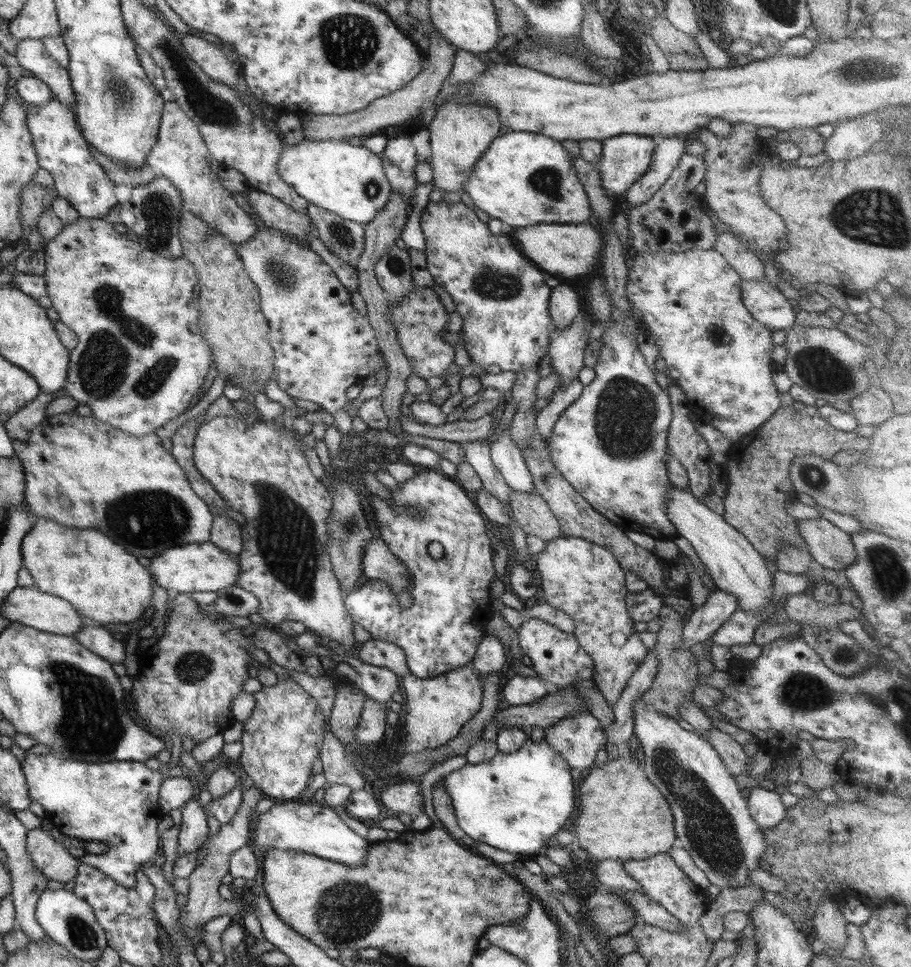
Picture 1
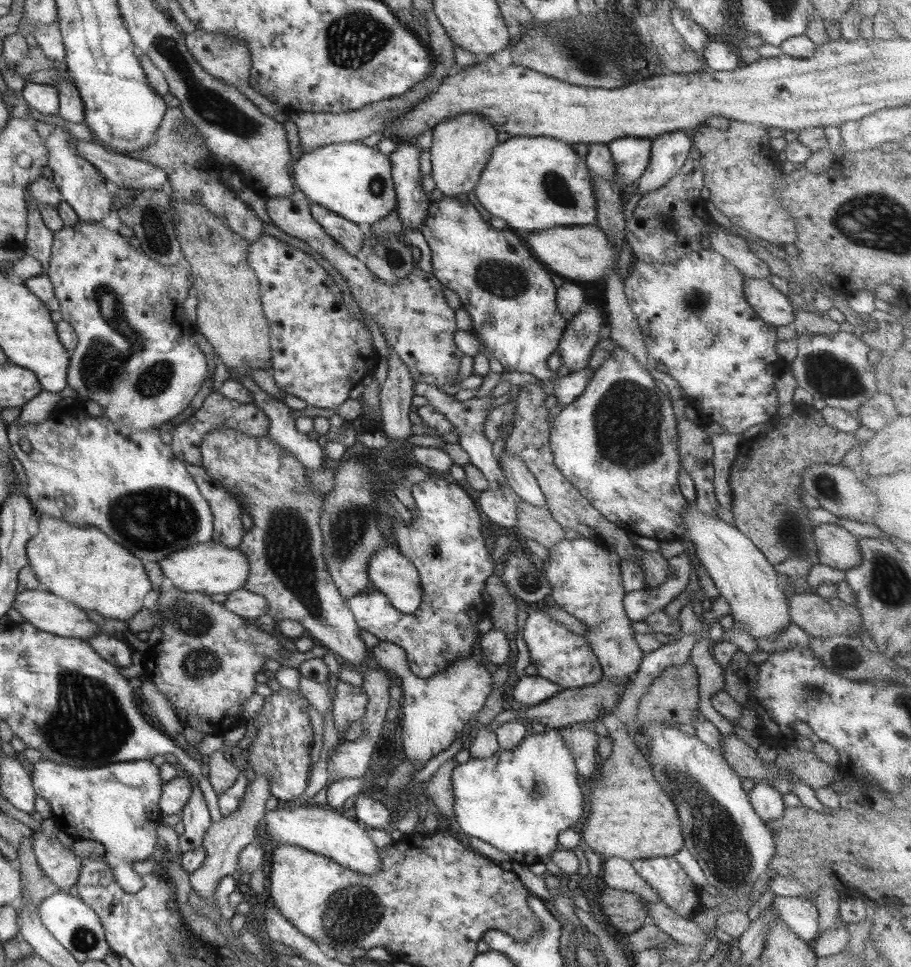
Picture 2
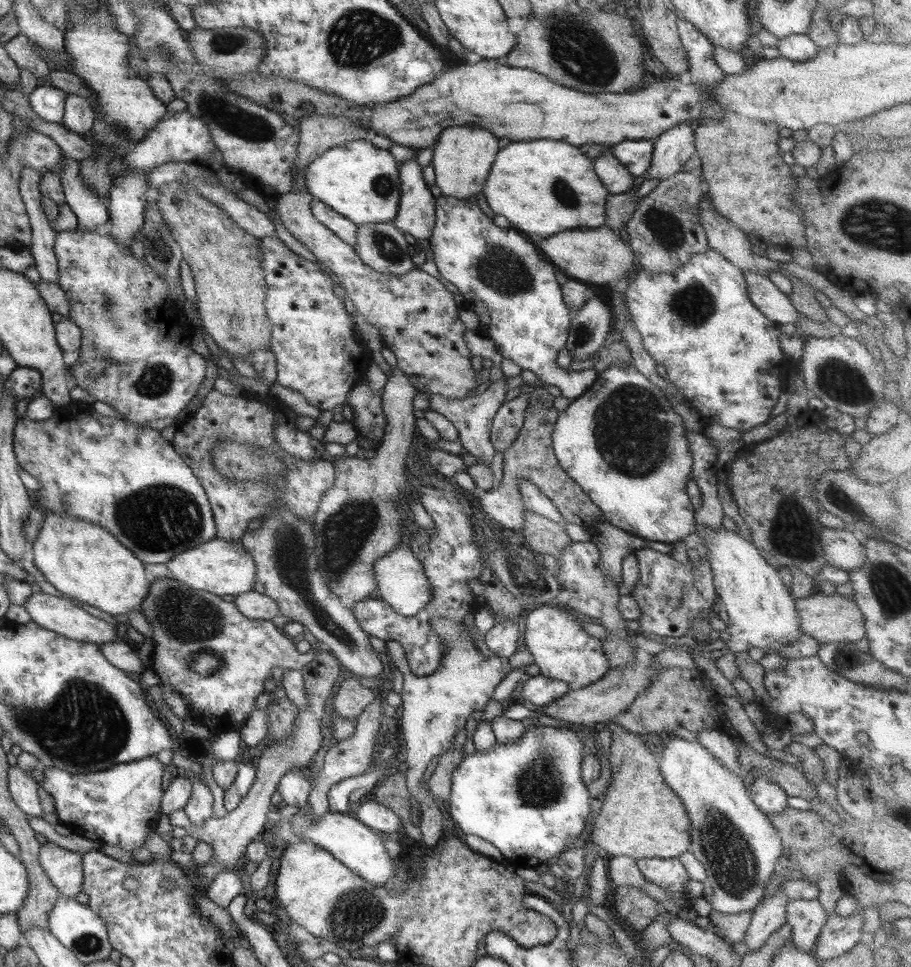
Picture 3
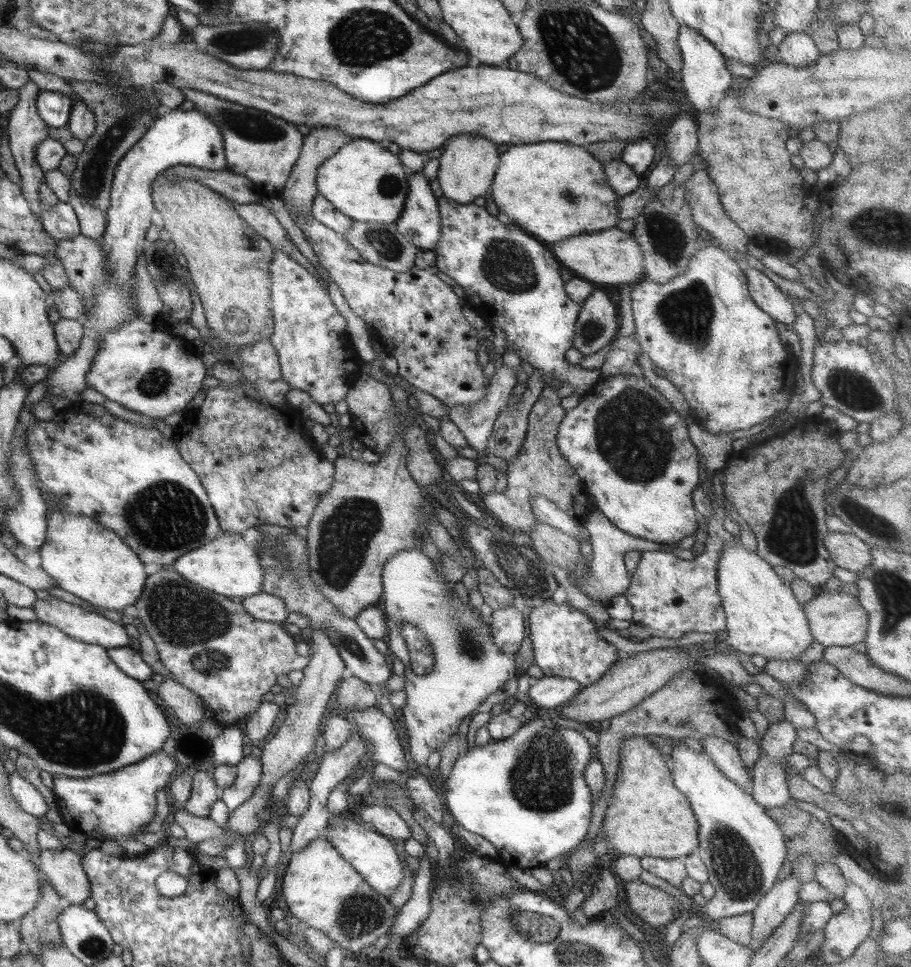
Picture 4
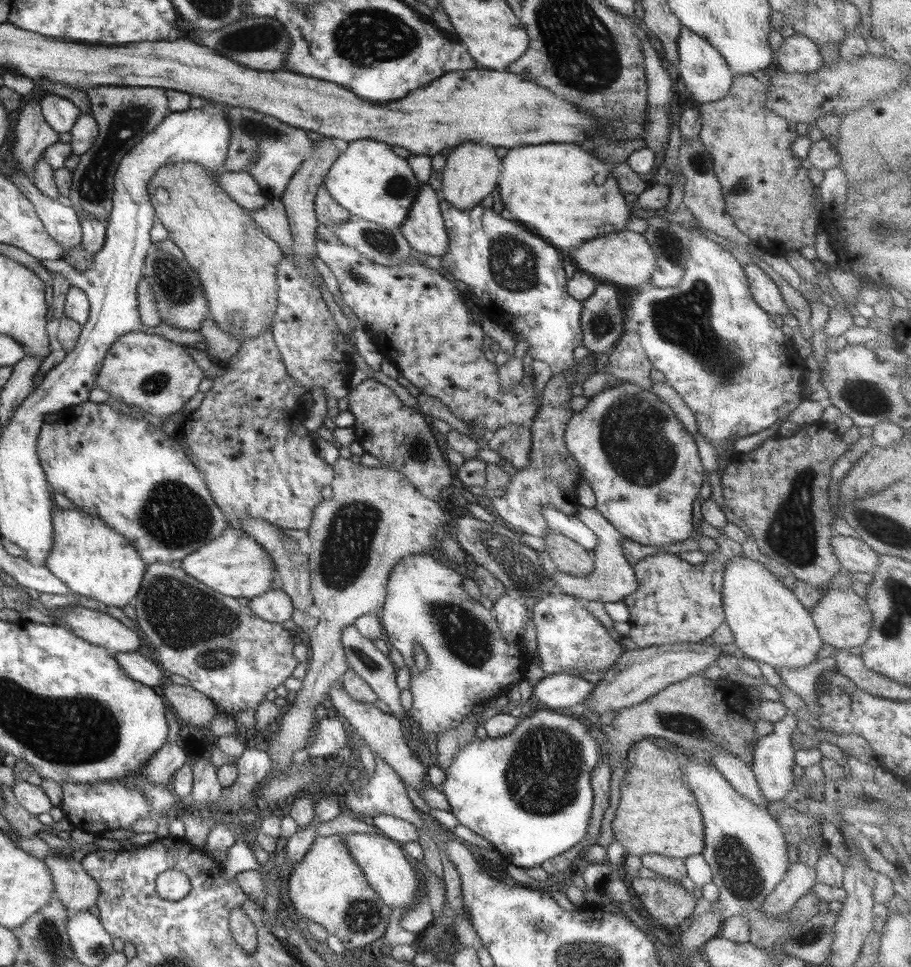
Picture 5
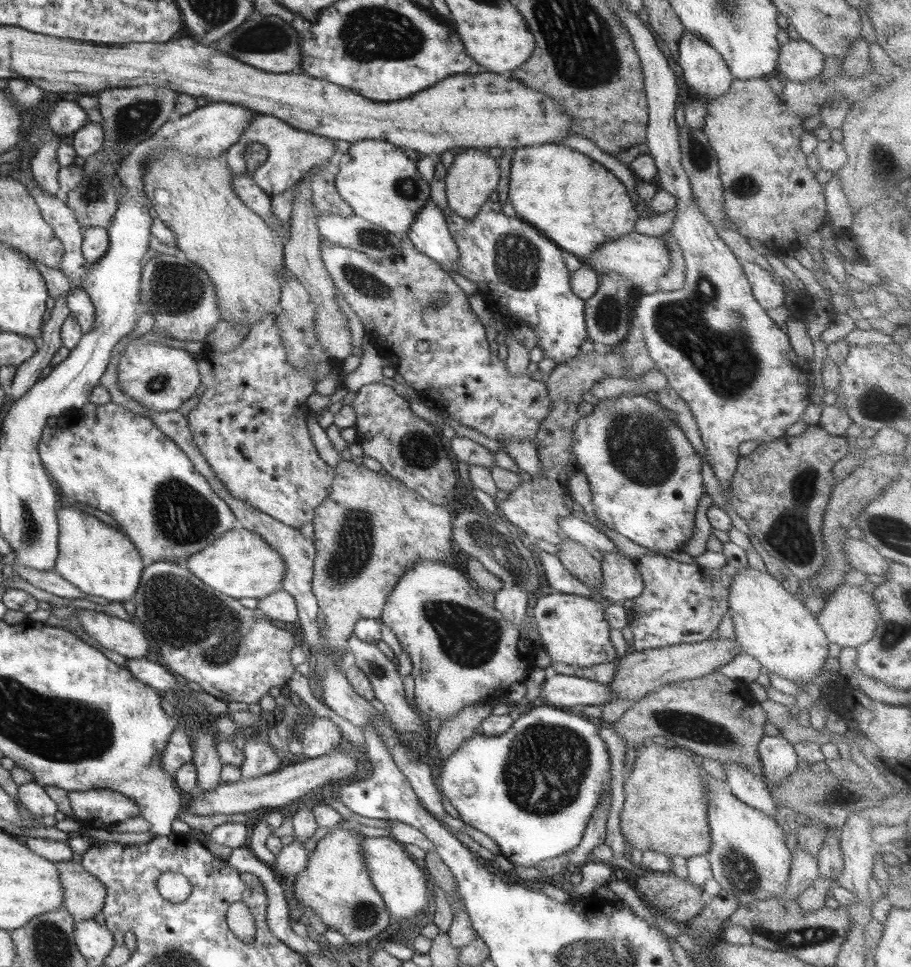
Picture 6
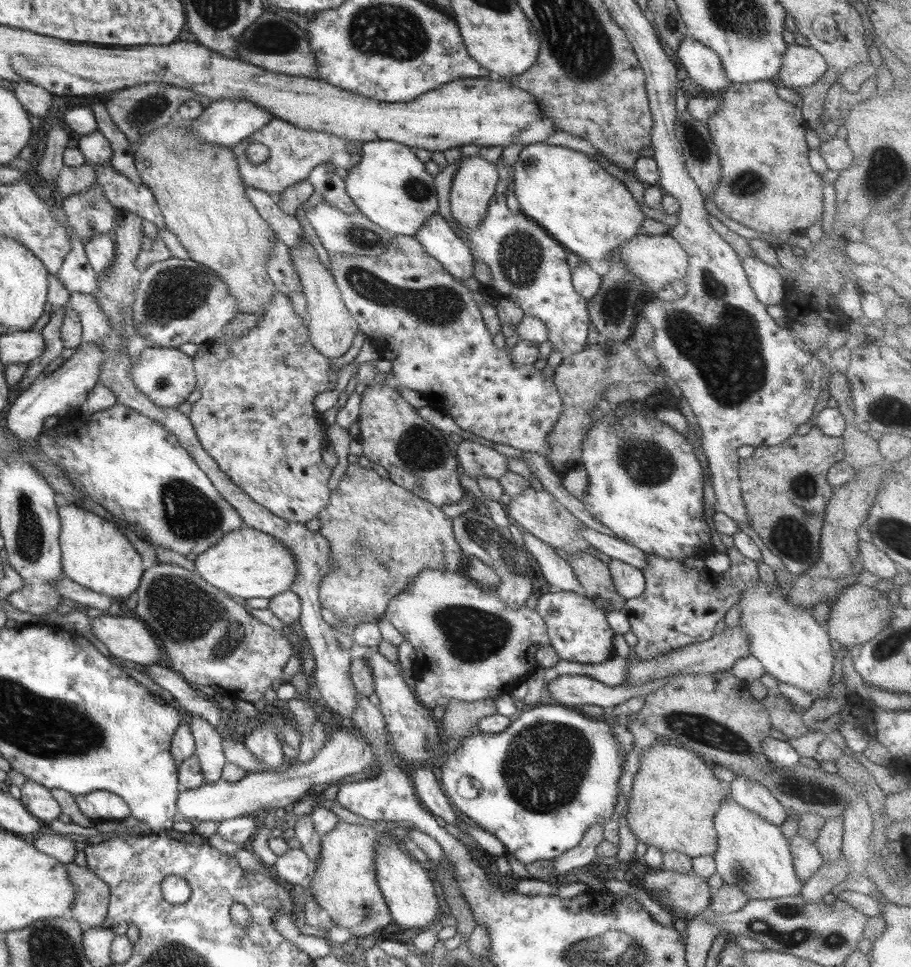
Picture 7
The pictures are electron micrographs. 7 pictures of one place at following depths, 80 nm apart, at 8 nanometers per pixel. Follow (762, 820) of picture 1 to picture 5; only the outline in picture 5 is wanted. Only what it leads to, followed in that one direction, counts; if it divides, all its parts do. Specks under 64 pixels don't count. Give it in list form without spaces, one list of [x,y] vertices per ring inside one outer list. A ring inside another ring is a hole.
[[[788,713],[780,722],[774,723],[772,733],[758,739],[756,750],[751,762],[751,769],[758,780],[762,797],[766,799],[763,806],[767,807],[770,803],[784,801],[784,797],[788,795],[788,791],[792,789],[798,770],[794,763],[794,745],[792,735],[796,733],[799,718],[792,713]]]

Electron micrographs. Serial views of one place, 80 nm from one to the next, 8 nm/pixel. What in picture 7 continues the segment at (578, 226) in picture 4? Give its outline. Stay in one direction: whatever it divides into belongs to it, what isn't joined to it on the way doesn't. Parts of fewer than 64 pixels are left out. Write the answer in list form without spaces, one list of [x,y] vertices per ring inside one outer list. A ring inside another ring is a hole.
[[[546,143],[524,145],[514,168],[514,195],[520,205],[519,212],[532,219],[564,249],[580,256],[584,261],[608,259],[612,252],[630,242],[639,234],[646,218],[628,188],[591,157],[582,152]]]

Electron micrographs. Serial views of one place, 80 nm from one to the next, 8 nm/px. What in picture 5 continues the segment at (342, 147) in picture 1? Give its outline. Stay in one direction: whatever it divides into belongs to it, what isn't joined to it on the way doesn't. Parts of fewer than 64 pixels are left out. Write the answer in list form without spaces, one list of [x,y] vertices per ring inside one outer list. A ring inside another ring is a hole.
[[[355,140],[348,143],[346,151],[332,164],[323,179],[326,191],[340,207],[350,212],[352,217],[380,224],[383,228],[399,229],[414,204],[420,181],[406,158],[396,155],[393,146],[377,140]]]

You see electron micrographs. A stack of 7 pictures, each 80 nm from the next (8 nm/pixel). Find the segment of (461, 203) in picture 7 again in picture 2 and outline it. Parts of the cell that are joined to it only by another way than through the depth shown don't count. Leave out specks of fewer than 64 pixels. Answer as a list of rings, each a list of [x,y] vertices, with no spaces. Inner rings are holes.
[[[462,113],[435,124],[431,131],[431,176],[436,189],[448,197],[473,192],[486,164],[490,162],[494,147],[499,143],[497,128],[485,116],[478,113]]]

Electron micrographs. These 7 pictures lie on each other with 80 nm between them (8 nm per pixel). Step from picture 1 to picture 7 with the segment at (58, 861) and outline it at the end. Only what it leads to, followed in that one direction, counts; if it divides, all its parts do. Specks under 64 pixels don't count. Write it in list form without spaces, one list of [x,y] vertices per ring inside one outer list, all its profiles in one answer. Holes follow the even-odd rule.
[[[65,864],[69,877],[75,888],[75,897],[71,908],[73,920],[78,921],[82,929],[103,928],[104,918],[110,898],[110,887],[90,869],[76,865]]]

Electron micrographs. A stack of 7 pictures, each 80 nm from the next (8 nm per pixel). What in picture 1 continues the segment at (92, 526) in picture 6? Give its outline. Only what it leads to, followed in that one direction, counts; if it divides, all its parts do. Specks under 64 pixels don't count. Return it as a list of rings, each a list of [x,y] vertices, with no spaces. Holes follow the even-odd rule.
[[[38,517],[22,540],[22,568],[33,576],[35,587],[69,601],[87,622],[99,626],[134,622],[149,607],[153,594],[149,568],[106,534]]]

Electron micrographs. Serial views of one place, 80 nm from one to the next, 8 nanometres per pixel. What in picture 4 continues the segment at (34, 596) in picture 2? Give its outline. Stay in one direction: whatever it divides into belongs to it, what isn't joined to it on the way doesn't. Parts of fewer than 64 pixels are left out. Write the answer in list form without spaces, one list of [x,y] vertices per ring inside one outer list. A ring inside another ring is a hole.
[[[36,599],[31,607],[37,616],[37,620],[42,624],[48,624],[60,628],[62,632],[68,633],[78,641],[84,641],[86,644],[101,645],[109,650],[110,648],[128,648],[134,646],[132,637],[127,633],[127,627],[121,622],[115,622],[104,615],[95,611],[86,611],[84,608],[65,602],[61,599]]]

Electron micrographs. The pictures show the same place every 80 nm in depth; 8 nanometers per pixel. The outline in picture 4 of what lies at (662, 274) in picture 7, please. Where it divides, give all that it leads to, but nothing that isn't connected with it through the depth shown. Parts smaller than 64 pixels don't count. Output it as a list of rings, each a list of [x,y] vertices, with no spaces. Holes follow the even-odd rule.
[[[610,228],[594,234],[580,234],[558,244],[548,245],[551,253],[560,264],[564,264],[573,276],[583,278],[594,285],[598,284],[634,284],[646,274],[643,267],[643,252],[640,243],[631,232]]]

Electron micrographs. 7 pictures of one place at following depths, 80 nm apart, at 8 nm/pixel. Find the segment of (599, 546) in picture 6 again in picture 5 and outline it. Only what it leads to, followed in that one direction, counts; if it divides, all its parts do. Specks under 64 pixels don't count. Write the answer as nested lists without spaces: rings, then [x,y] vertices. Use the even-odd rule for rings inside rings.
[[[544,505],[541,510],[544,520],[550,530],[559,532],[586,548],[594,550],[598,537],[576,515],[567,515],[557,511],[550,505]]]

